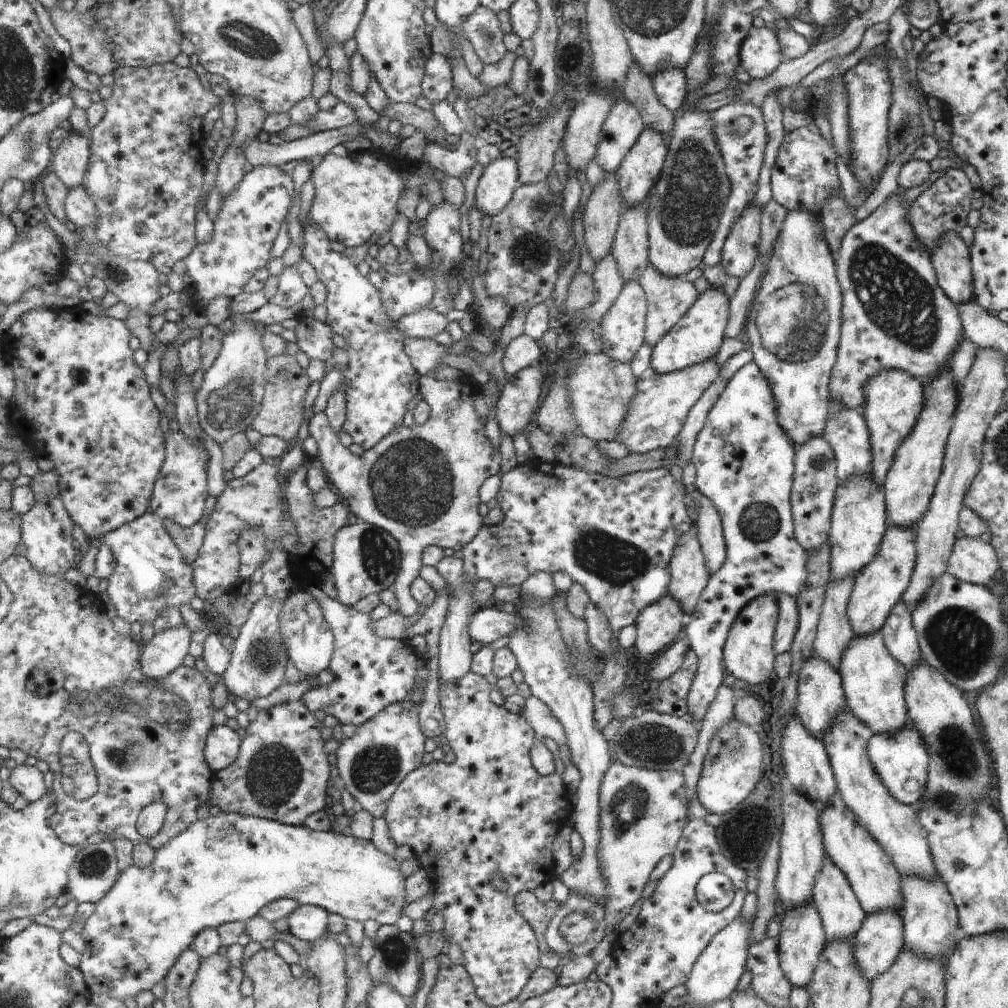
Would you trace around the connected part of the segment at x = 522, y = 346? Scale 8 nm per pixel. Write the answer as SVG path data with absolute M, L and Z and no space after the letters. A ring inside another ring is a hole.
M528 334L514 339L507 347L504 357L504 366L508 372L508 378L516 378L526 368L543 364L543 352L545 348Z

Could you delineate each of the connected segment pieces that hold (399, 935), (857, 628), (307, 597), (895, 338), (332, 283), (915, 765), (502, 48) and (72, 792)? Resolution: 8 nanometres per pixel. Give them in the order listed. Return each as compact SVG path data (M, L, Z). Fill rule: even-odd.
M382 925L375 940L375 955L368 963L370 974L375 984L390 984L394 990L398 990L408 1001L416 998L422 985L421 951L417 944L417 937L411 932L403 932L397 925Z
M888 525L880 542L880 550L870 564L864 566L854 579L854 586L848 601L848 622L856 636L872 636L879 632L886 622L890 610L900 602L906 592L914 567L916 566L916 528L896 528Z
M300 588L294 591L282 612L282 628L285 631L286 646L290 652L293 664L300 670L301 675L318 677L324 670L330 670L336 650L336 634L332 626L328 624L324 606L316 596L311 593L310 588Z
M898 186L897 191L889 196L878 208L864 220L860 220L846 232L842 239L842 246L838 252L831 252L833 262L836 266L836 276L842 290L842 326L839 345L837 348L836 364L832 368L831 379L829 380L830 398L846 408L857 409L861 411L864 405L864 386L868 384L870 378L880 374L882 370L904 370L912 374L914 378L936 378L943 373L942 368L947 366L946 362L950 360L952 352L958 348L960 340L964 337L962 332L962 322L956 312L954 303L944 294L944 291L938 284L938 279L930 258L928 250L920 245L910 222L908 222L908 212L910 212L910 203L905 200L906 190Z
M310 211L301 221L303 231L302 255L313 264L320 280L329 288L326 322L333 332L342 335L347 341L349 367L347 369L346 398L349 415L345 430L354 437L366 451L376 448L396 428L404 426L406 414L410 412L410 402L422 393L422 375L412 358L405 351L407 336L396 328L396 320L388 314L382 293L368 276L363 276L343 252L332 248L332 238L314 220Z
M907 723L898 732L874 734L868 740L866 752L874 766L874 772L880 776L880 780L888 788L892 798L896 798L898 802L906 805L914 805L921 800L926 792L930 756L926 752L926 744L924 744L920 732L911 723Z
M480 6L460 29L464 31L485 66L498 64L506 58L509 51L507 33L495 10Z
M71 732L64 739L61 761L64 788L70 796L85 801L101 791L92 748L81 732Z

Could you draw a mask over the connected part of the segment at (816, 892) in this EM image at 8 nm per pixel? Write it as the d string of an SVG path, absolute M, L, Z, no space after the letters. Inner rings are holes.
M824 854L822 870L820 870L818 876L816 876L816 884L814 884L814 890L812 892L812 902L814 906L816 906L820 918L822 918L822 926L824 926L826 932L827 942L830 942L830 940L851 939L855 936L856 932L860 930L860 926L862 926L862 922L864 922L864 918L866 918L866 912L864 912L864 909L860 906L850 886L850 882L848 882L848 878L846 878L844 872L830 860L828 854Z

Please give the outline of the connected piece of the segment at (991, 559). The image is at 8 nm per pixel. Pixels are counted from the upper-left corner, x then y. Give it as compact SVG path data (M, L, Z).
M972 537L957 539L948 558L946 573L956 580L985 586L999 576L999 562L989 542Z

